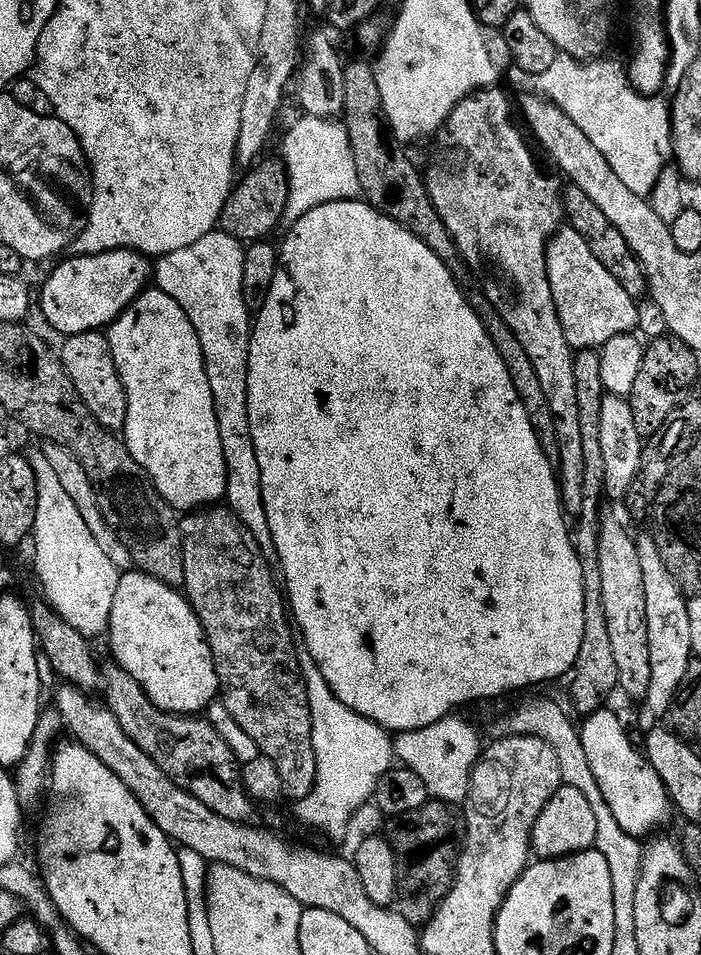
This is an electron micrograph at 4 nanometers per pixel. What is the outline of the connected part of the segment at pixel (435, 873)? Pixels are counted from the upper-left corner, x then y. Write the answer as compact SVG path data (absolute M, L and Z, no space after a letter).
M430 802L425 808L414 810L414 814L397 816L386 833L386 839L391 844L397 862L397 896L395 907L406 922L417 926L427 925L436 914L440 903L448 897L452 885L456 883L456 868L460 865L460 853L466 839L464 817L451 804Z

